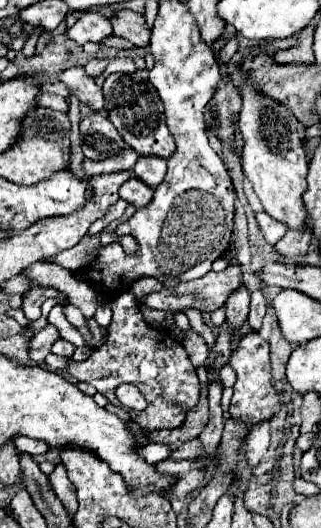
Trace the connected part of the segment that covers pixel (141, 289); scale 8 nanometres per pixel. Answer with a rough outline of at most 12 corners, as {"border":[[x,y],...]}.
{"border":[[139,277],[129,287],[137,299],[163,289],[155,277]]}

